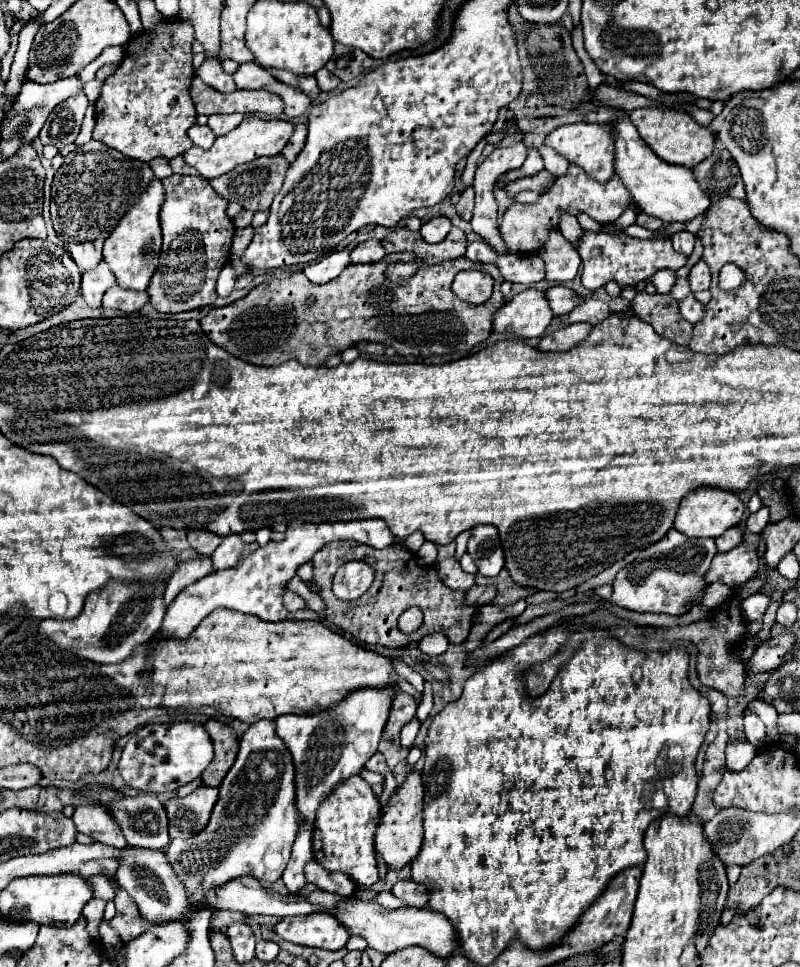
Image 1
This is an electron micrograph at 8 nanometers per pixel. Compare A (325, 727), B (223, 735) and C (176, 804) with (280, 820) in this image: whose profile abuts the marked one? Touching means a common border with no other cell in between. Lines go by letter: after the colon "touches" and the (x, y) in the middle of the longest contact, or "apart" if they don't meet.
A: touches (295, 793)
B: touches (232, 764)
C: touches (207, 823)

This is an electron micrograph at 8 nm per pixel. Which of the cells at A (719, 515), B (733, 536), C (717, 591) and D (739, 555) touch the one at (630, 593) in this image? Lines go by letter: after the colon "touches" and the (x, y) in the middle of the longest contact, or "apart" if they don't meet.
A: touches (691, 536)
B: touches (715, 545)
C: touches (703, 594)
D: touches (709, 569)

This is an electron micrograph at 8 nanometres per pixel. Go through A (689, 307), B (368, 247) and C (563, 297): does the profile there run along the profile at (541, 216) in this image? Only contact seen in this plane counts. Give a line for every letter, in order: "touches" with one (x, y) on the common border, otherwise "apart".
A: apart
B: apart
C: apart

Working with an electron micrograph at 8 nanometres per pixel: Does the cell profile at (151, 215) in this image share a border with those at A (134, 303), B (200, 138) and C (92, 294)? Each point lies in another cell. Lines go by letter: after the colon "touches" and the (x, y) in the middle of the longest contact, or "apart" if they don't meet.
A: touches (130, 288)
B: apart
C: touches (110, 269)

